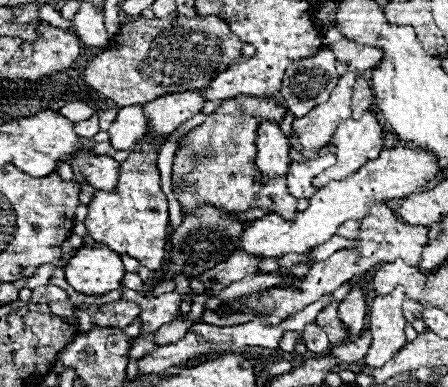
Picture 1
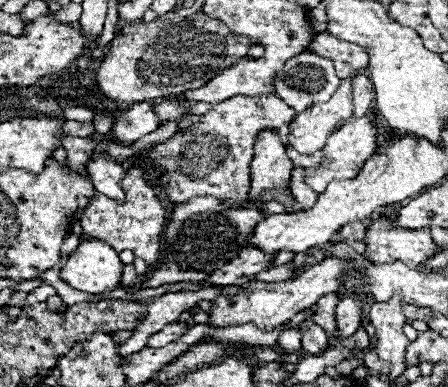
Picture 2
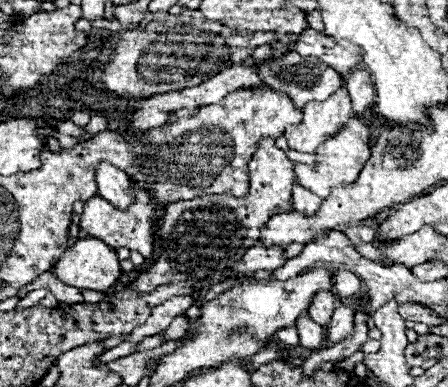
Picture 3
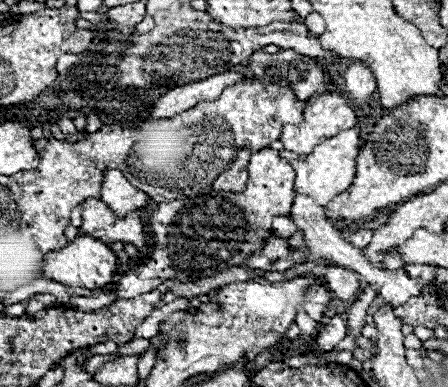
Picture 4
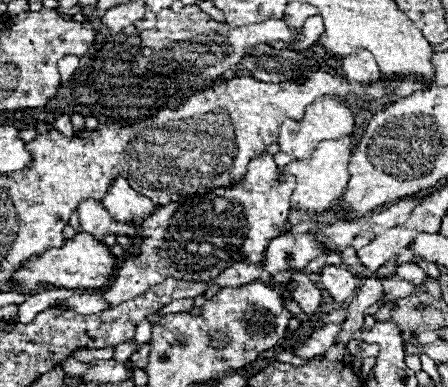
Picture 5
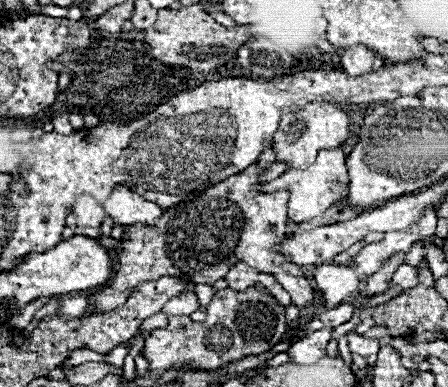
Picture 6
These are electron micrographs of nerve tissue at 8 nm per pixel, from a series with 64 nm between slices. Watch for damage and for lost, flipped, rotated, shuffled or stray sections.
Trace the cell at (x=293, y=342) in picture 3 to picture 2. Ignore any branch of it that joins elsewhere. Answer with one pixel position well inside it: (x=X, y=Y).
(x=290, y=340)

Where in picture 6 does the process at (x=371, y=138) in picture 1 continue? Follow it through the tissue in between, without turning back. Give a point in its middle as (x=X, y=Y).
(x=313, y=190)

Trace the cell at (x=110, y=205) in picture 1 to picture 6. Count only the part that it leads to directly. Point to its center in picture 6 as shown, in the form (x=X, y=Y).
(x=87, y=208)

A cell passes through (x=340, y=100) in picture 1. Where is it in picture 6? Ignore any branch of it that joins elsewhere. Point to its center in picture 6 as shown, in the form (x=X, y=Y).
(x=301, y=136)

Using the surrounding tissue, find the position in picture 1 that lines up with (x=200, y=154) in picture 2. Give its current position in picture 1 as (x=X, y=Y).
(x=200, y=154)

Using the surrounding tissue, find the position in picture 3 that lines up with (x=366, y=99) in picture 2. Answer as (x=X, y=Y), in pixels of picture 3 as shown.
(x=366, y=99)

